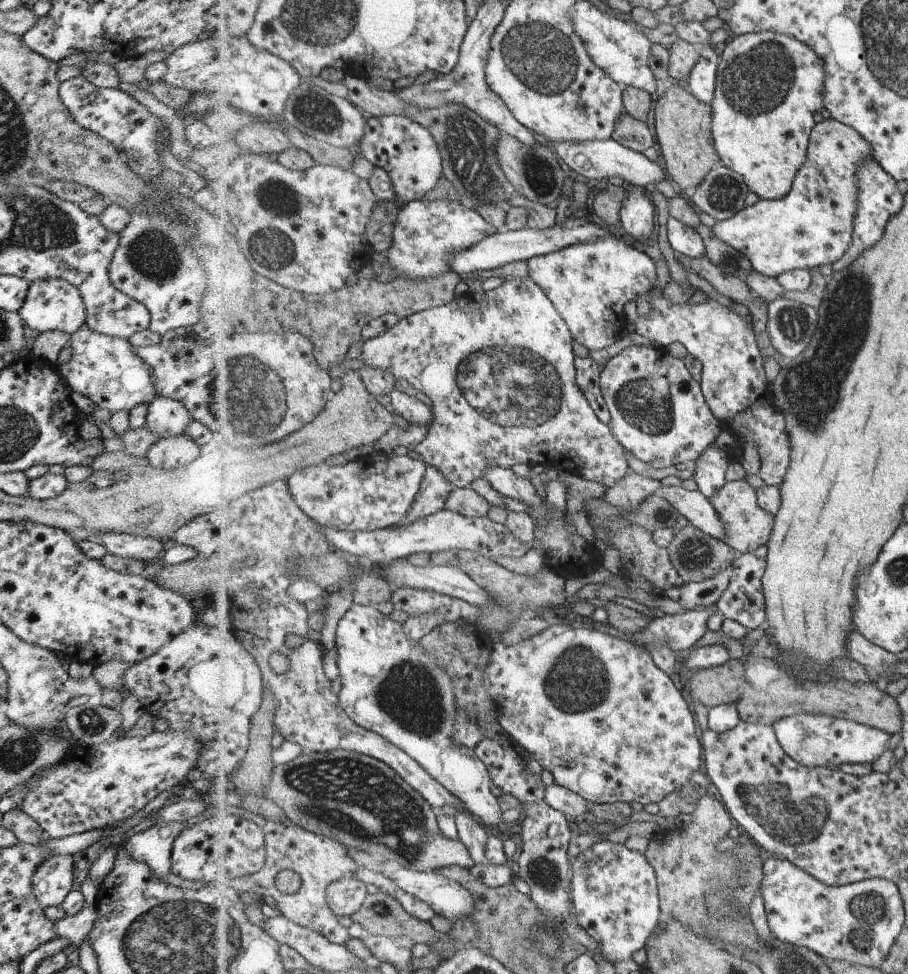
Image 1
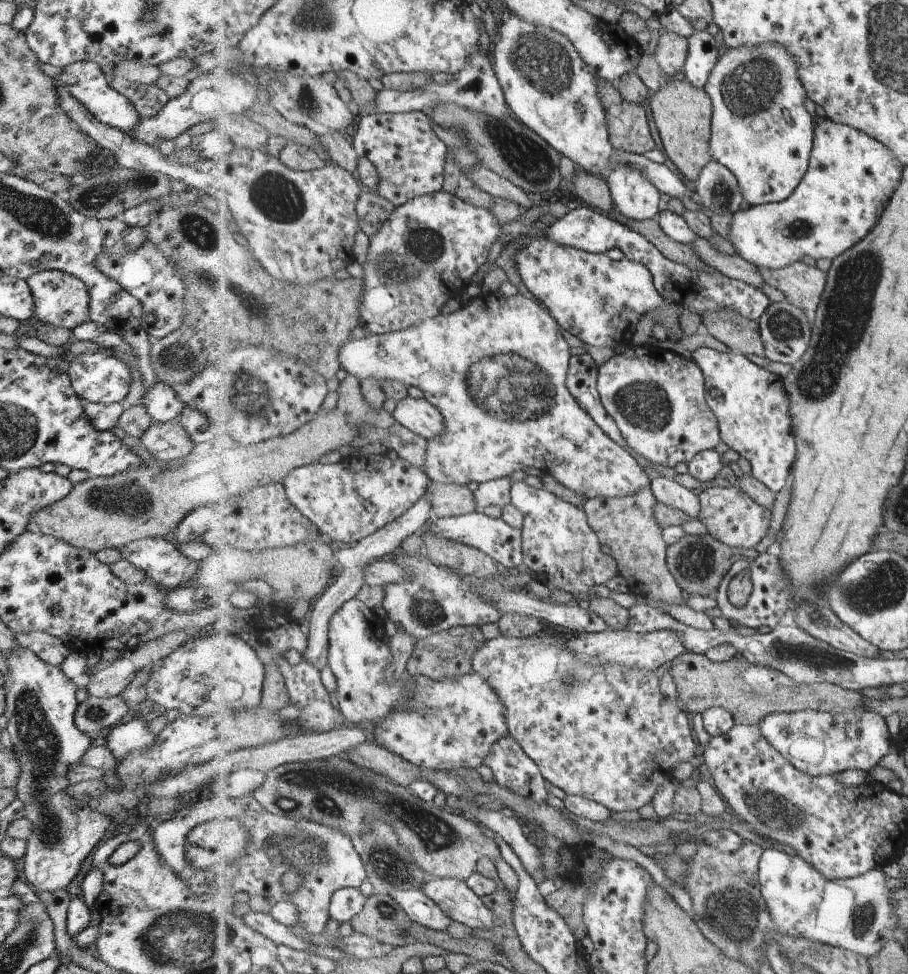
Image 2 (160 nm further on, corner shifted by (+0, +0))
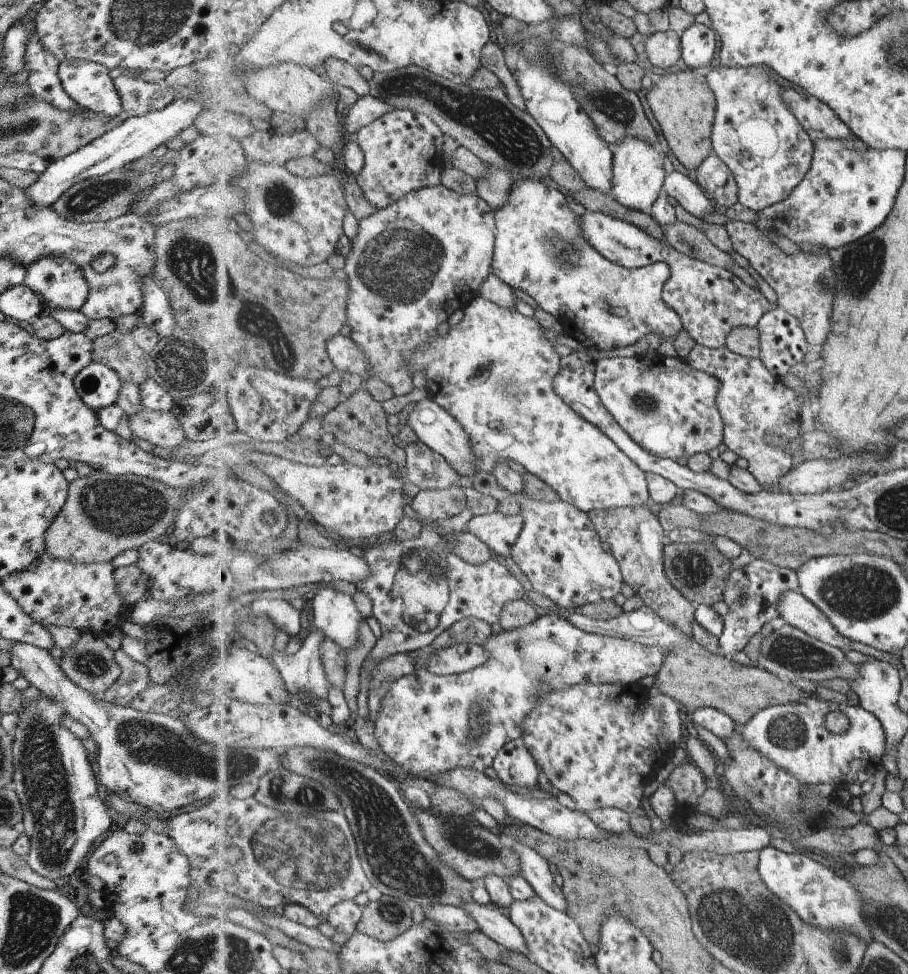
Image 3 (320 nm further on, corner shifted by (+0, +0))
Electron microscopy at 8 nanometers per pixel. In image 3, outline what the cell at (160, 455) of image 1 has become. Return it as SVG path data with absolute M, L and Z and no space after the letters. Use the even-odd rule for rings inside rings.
M141 407L134 415L128 418L129 430L134 438L141 438L150 442L157 448L173 449L185 443L184 432L175 415L169 411L154 411L147 407Z

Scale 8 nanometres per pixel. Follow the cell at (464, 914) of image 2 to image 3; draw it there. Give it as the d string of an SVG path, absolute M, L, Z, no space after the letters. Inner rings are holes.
M477 902L462 905L470 917L480 924L480 930L489 938L502 944L508 950L525 954L529 957L526 936L521 929L510 919L507 911L493 902L480 905Z

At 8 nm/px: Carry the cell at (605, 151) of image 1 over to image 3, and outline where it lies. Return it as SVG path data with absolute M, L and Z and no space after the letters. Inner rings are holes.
M673 171L668 175L664 189L685 210L699 219L707 218L707 216L711 216L715 212L719 213L722 211L697 181L691 180L689 176L685 176L681 172Z

